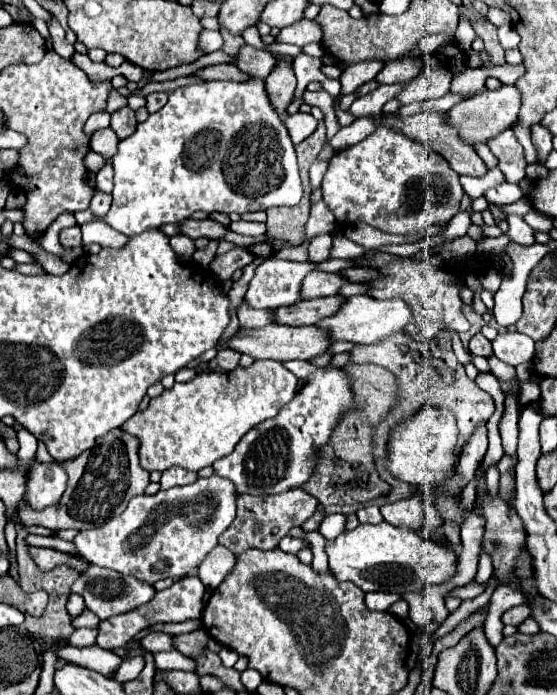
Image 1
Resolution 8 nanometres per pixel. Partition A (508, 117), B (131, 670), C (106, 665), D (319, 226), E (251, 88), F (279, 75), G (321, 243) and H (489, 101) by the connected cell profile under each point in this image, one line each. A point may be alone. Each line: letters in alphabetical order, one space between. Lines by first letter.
A H
B
C
D
E
F
G

